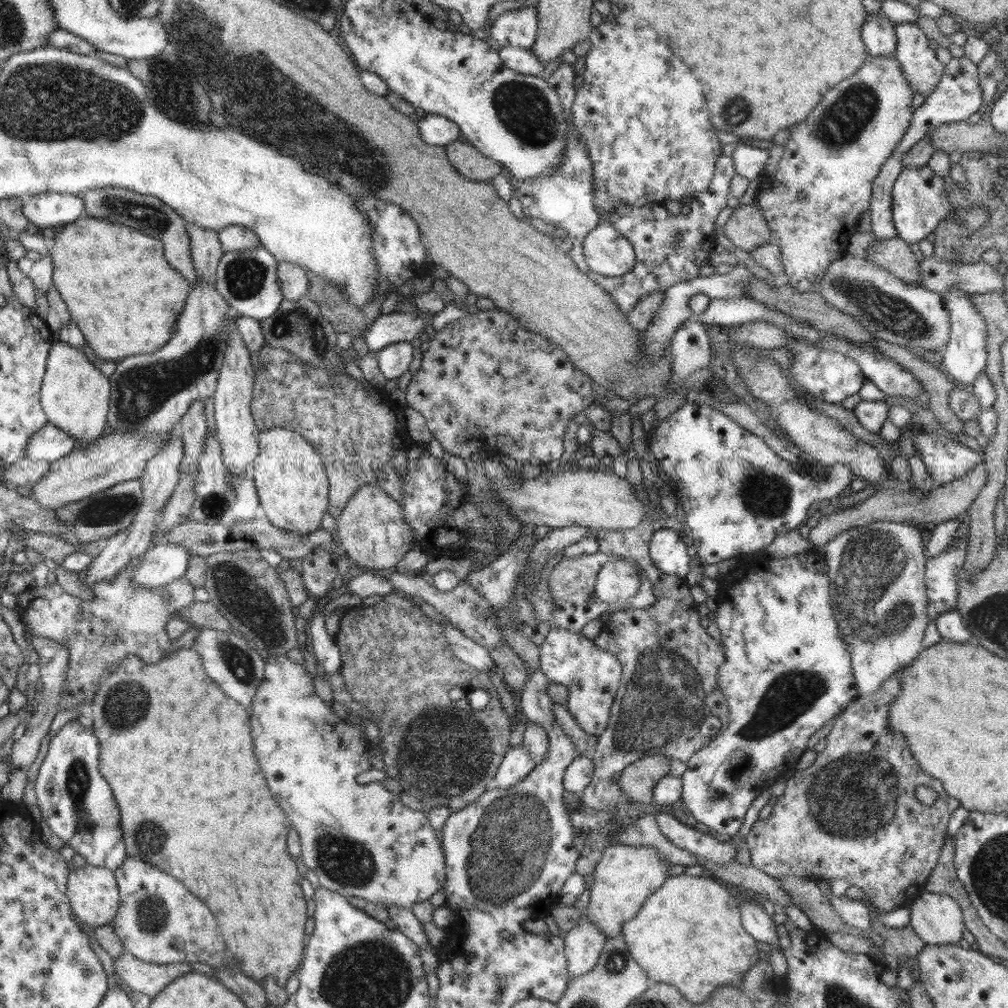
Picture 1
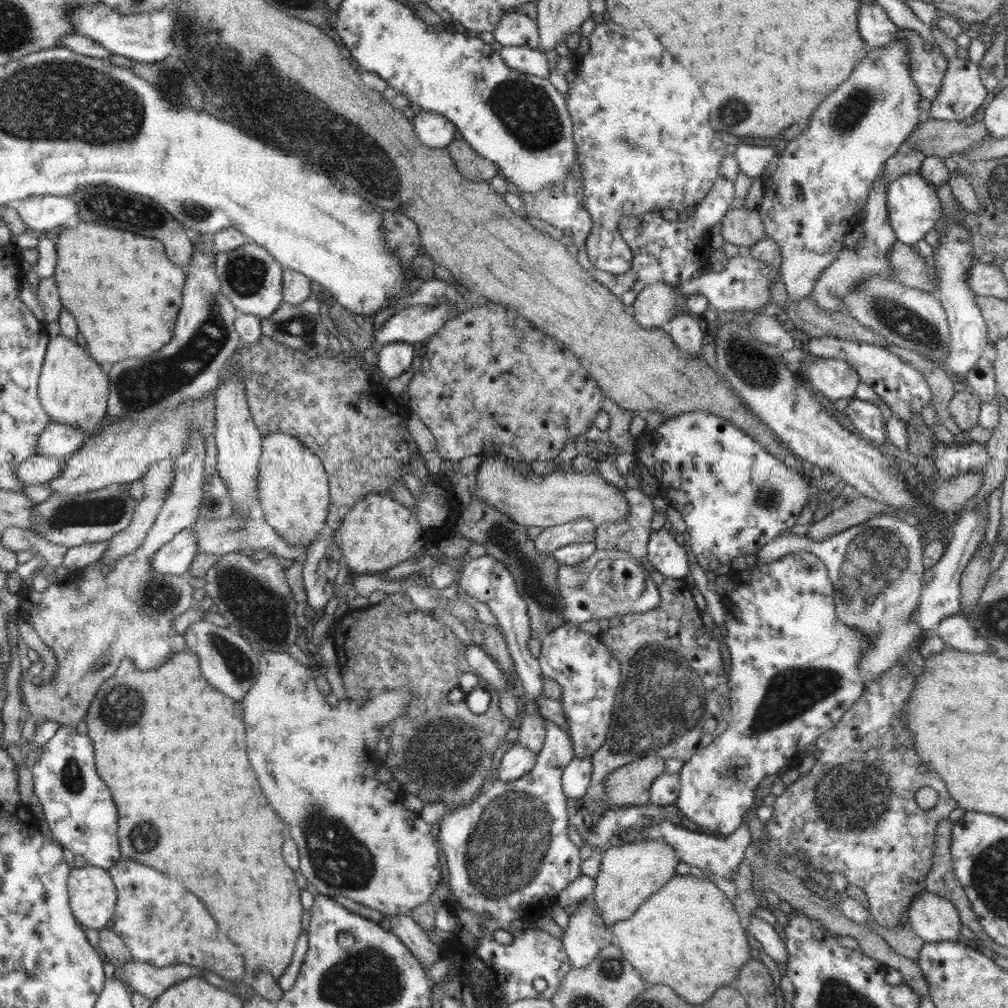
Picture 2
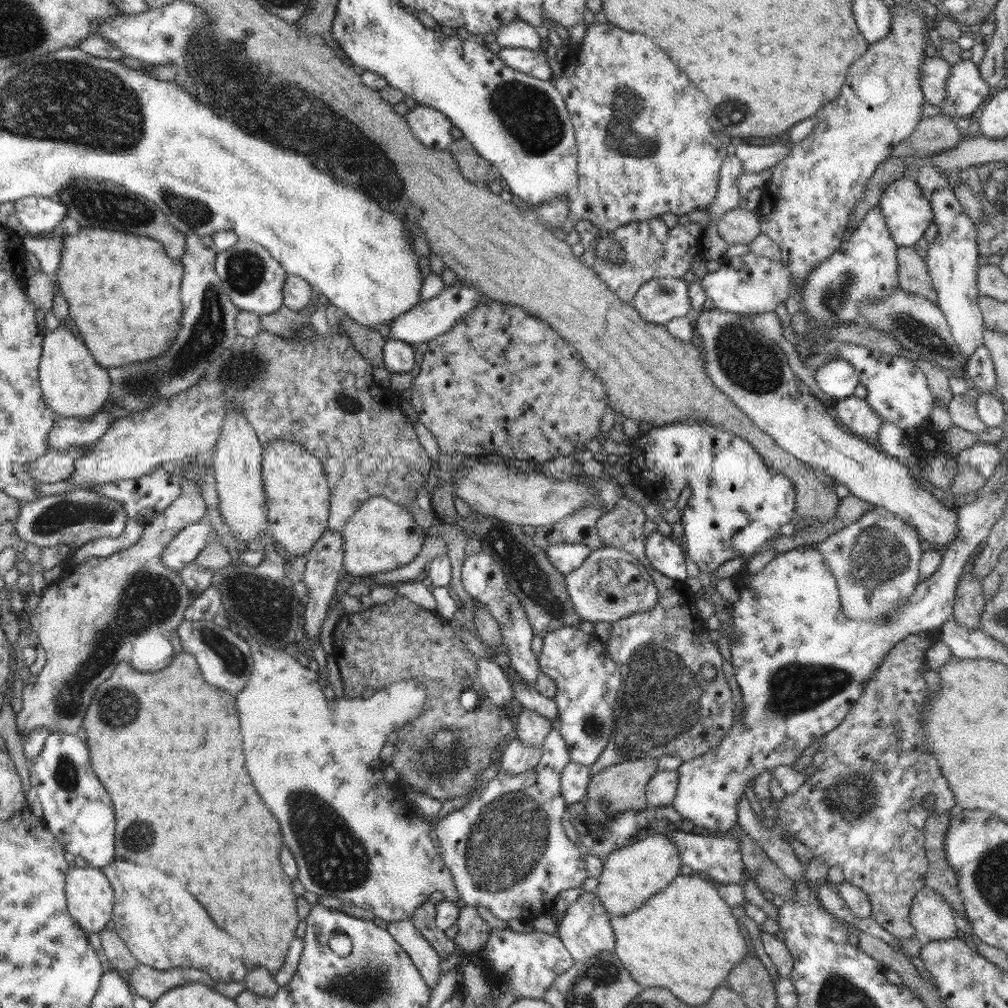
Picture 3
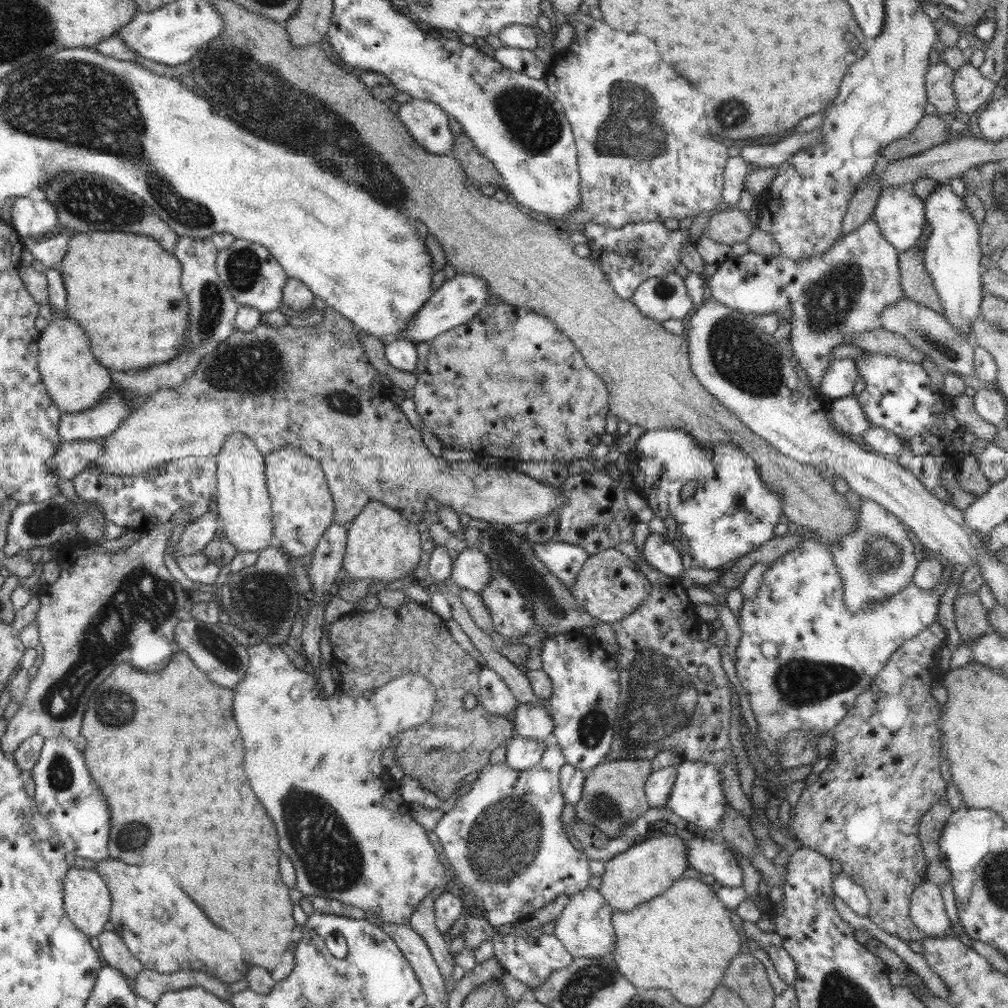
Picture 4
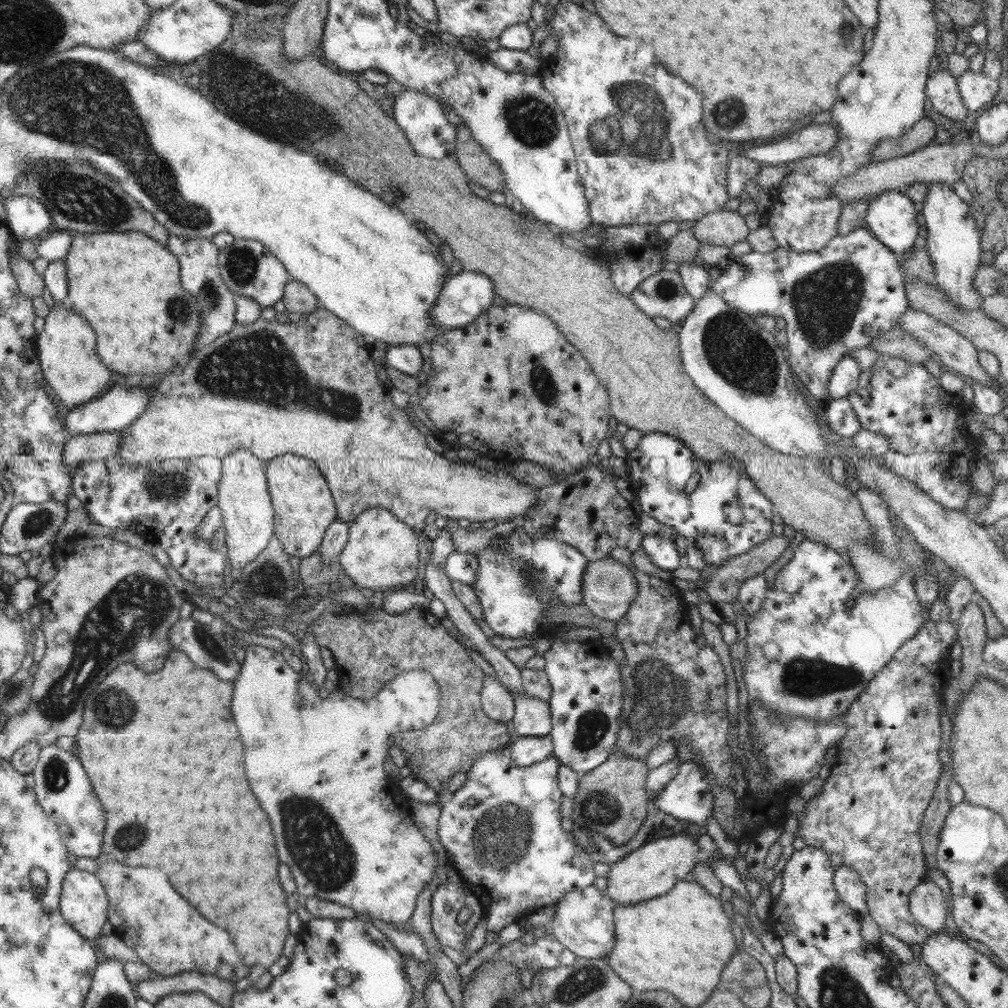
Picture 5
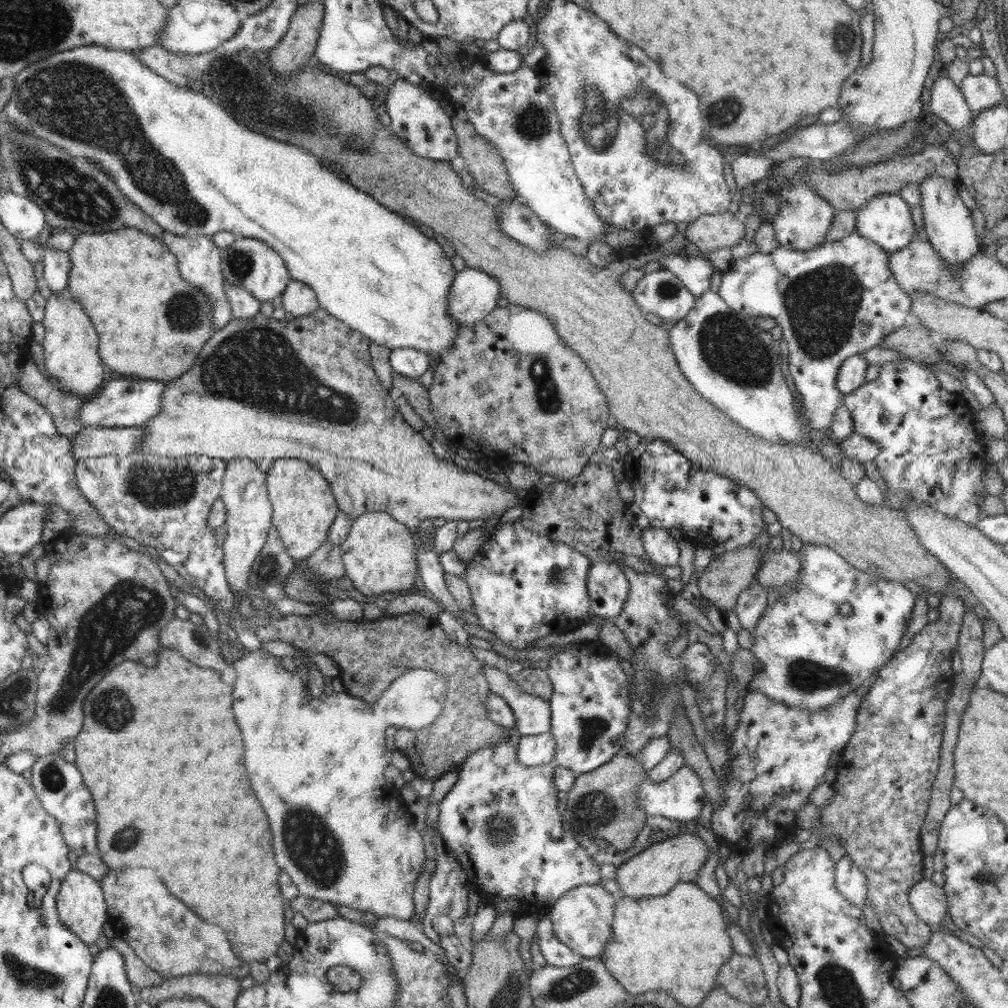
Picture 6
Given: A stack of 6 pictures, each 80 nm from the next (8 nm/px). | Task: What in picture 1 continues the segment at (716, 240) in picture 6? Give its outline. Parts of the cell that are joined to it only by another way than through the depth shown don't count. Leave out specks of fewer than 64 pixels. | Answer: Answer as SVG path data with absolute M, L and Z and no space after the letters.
M756 202L734 208L722 232L737 248L750 252L761 244L773 242L771 230Z

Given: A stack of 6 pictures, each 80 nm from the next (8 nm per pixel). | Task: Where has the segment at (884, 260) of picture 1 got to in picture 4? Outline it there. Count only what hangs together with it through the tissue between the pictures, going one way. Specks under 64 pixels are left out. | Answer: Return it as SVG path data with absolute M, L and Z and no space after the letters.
M910 249L899 253L900 284L907 300L926 306L944 316L942 302L927 274L921 252Z

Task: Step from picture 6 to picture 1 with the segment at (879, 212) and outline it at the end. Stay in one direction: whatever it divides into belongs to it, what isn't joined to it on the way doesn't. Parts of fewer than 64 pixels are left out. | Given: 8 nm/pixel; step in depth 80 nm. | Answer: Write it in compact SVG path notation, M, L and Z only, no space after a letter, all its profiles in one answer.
M927 164L920 168L904 169L898 175L892 189L892 212L897 236L909 244L924 240L928 234L934 232L942 220L948 217L954 217L956 223L968 227L972 232L985 227L989 219L989 210L985 206L971 203L957 204L950 192L946 192L943 177L936 176Z

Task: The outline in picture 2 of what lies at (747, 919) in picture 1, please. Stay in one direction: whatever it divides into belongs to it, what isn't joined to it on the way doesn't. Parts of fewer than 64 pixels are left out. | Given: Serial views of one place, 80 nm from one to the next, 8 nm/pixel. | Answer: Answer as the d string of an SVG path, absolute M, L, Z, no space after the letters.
M750 915L749 921L744 923L749 933L762 944L763 951L774 960L777 964L786 963L788 951L785 943L774 930L774 927L766 921Z

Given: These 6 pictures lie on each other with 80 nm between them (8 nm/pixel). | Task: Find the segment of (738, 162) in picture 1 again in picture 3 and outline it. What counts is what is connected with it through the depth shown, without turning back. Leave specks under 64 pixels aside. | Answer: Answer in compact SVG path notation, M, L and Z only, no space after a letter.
M792 142L769 145L740 144L735 148L735 155L741 160L746 171L759 173L772 169L780 160L784 160L791 149Z

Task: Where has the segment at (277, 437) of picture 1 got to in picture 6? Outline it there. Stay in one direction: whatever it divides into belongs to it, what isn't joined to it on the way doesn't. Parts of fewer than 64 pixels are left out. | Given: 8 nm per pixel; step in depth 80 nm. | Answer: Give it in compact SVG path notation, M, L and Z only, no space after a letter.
M278 458L266 472L267 491L273 508L272 524L277 528L280 541L292 559L299 564L327 542L329 528L332 526L339 508L328 481L305 460L299 458Z

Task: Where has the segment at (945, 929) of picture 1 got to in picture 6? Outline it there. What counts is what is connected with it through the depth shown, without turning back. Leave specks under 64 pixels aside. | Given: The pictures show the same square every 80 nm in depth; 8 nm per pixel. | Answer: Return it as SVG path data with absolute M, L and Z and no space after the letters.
M923 879L909 891L909 901L913 911L932 926L941 929L947 922L947 898L942 887L930 879Z

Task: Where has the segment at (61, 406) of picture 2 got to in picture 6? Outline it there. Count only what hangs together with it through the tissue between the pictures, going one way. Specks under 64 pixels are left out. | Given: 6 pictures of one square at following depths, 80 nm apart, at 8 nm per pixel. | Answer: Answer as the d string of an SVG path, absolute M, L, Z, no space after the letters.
M66 290L64 294L54 294L47 299L46 312L42 321L45 329L44 362L51 374L50 380L56 383L68 396L84 398L90 392L98 390L104 383L108 370L98 352L98 334L86 312Z

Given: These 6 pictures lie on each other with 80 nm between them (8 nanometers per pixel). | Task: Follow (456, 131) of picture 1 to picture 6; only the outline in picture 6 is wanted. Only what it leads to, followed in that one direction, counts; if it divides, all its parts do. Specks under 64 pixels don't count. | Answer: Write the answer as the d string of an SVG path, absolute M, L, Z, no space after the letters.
M399 78L387 91L384 90L380 100L385 101L386 112L391 118L389 128L414 154L450 162L459 156L457 136L453 131L451 119L440 107L438 98L428 89L414 86L411 82Z

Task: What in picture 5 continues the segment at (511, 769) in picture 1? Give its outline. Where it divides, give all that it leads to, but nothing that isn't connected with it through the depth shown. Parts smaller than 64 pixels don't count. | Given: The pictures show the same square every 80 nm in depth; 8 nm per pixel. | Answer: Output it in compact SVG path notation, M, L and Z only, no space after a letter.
M549 735L514 737L509 749L512 764L520 767L536 765L546 761L546 758L553 754L553 746Z

